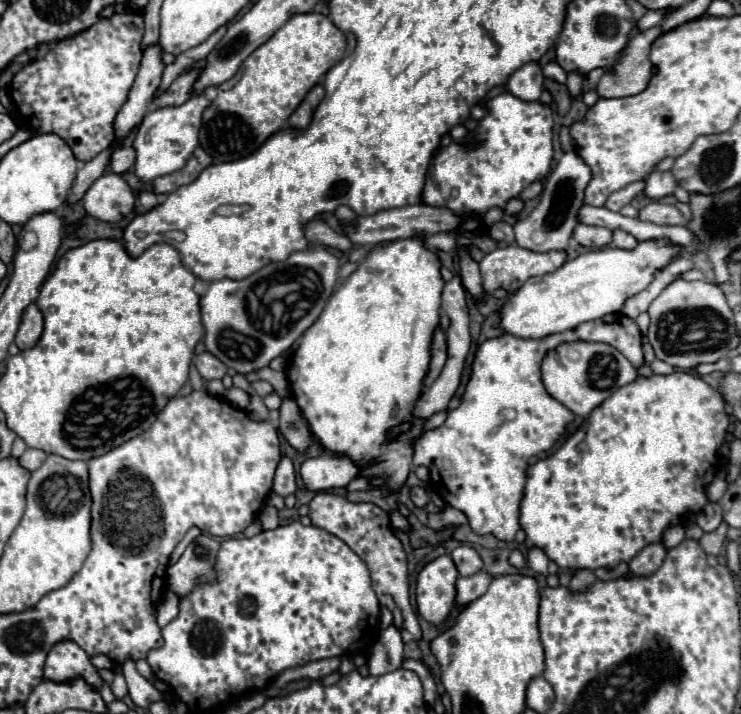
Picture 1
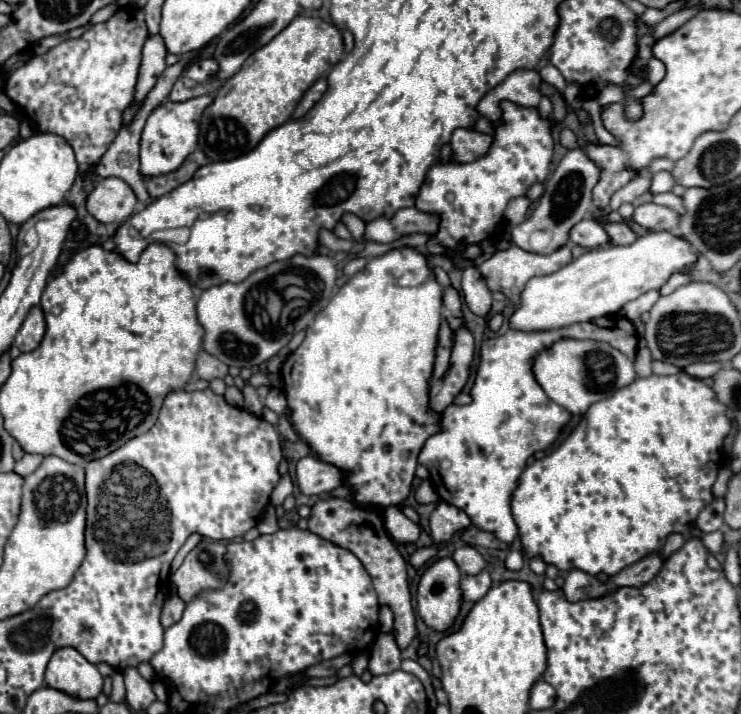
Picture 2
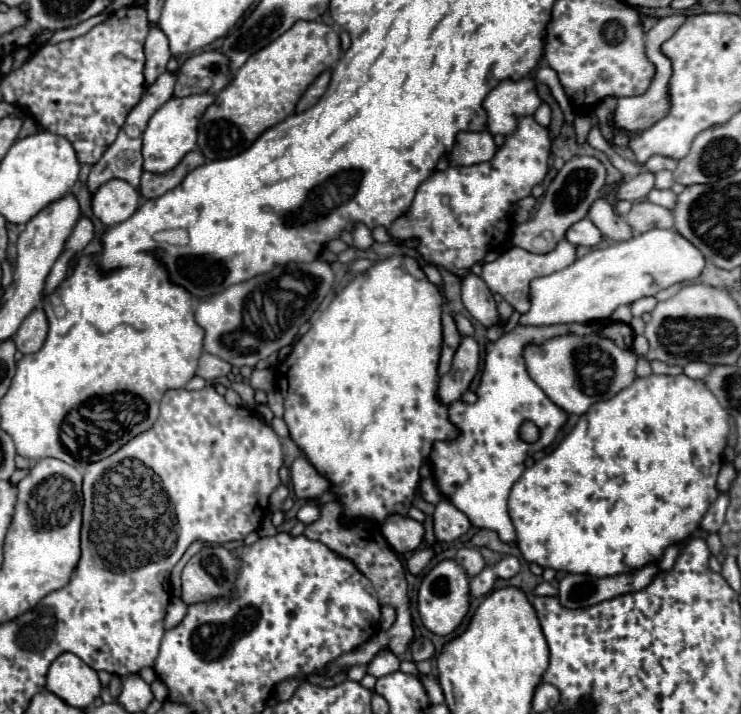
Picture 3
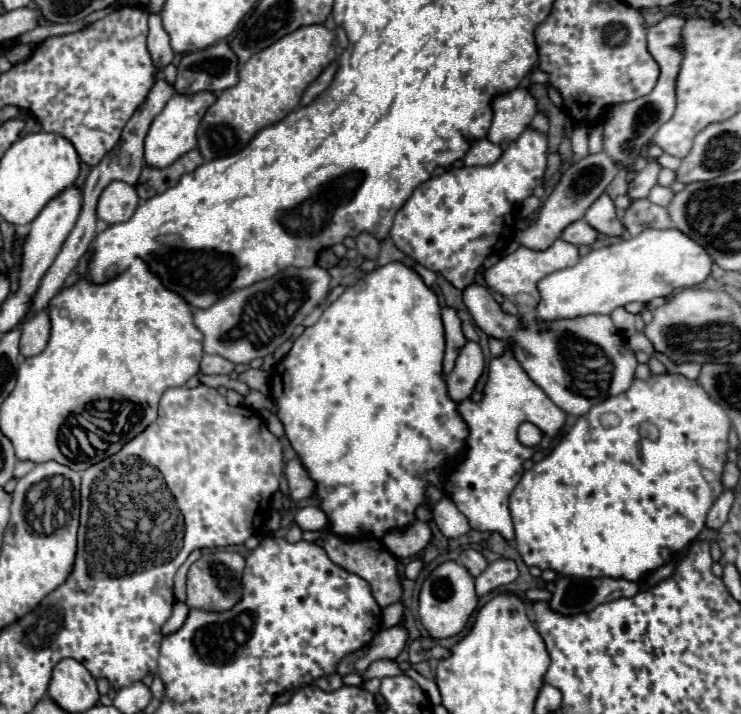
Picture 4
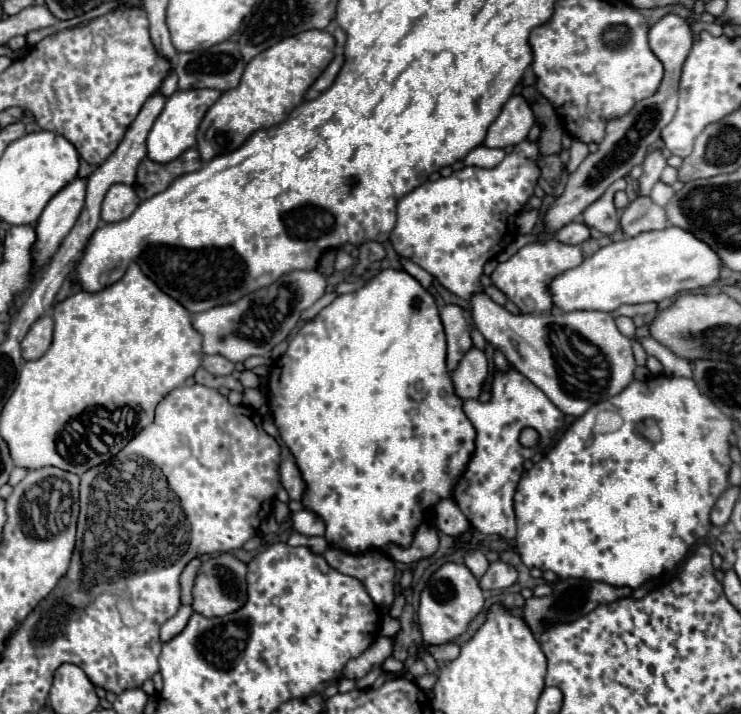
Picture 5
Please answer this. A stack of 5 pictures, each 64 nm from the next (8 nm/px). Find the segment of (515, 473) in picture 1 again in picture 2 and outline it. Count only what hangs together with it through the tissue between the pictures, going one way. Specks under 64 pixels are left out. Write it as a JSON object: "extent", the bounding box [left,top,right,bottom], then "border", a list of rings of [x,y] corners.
{"extent":[418,316,638,544],"border":[[[618,316],[544,332],[508,330],[502,336],[488,338],[480,348],[480,366],[470,390],[472,404],[448,406],[442,414],[442,432],[430,436],[418,456],[418,462],[430,470],[430,482],[440,500],[464,510],[476,528],[496,534],[496,538],[506,544],[512,544],[518,536],[510,512],[510,496],[526,468],[526,460],[534,452],[546,450],[556,440],[560,428],[570,420],[570,412],[542,392],[530,370],[534,356],[560,338],[602,340],[632,360],[638,350],[634,324]]]}

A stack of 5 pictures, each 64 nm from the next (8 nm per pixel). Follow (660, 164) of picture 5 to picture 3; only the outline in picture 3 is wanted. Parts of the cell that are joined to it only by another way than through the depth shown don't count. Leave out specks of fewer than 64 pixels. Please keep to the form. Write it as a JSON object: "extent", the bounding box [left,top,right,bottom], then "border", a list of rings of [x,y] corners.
{"extent":[618,172,654,200],"border":[[[642,172],[634,178],[630,178],[618,192],[618,200],[642,200],[648,196],[648,192],[654,188],[654,174],[652,172]]]}

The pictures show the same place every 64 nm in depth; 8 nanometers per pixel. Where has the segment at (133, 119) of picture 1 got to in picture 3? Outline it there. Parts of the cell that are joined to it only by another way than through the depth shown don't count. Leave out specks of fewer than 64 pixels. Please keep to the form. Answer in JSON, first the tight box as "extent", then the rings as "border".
{"extent":[144,24,172,84],"border":[[[150,24],[144,52],[146,52],[146,70],[144,70],[146,84],[152,84],[160,74],[166,72],[166,64],[172,58],[168,38],[156,24]]]}

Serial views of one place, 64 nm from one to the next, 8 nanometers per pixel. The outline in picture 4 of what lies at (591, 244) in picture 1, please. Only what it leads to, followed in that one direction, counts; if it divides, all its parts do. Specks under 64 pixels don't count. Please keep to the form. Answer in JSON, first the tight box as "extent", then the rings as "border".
{"extent":[560,220,598,246],"border":[[[576,220],[568,228],[564,228],[564,232],[560,234],[560,238],[564,242],[570,242],[574,246],[580,246],[580,244],[594,244],[596,234],[598,232],[594,228],[590,228],[584,220]]]}

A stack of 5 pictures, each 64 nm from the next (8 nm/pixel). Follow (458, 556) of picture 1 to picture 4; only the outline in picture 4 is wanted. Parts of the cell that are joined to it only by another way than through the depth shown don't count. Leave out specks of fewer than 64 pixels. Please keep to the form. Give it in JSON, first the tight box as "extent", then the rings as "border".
{"extent":[460,550,488,578],"border":[[[464,550],[464,552],[460,554],[460,562],[468,568],[468,572],[470,572],[474,578],[480,576],[480,574],[486,570],[486,566],[488,566],[486,558],[484,558],[478,550]]]}

